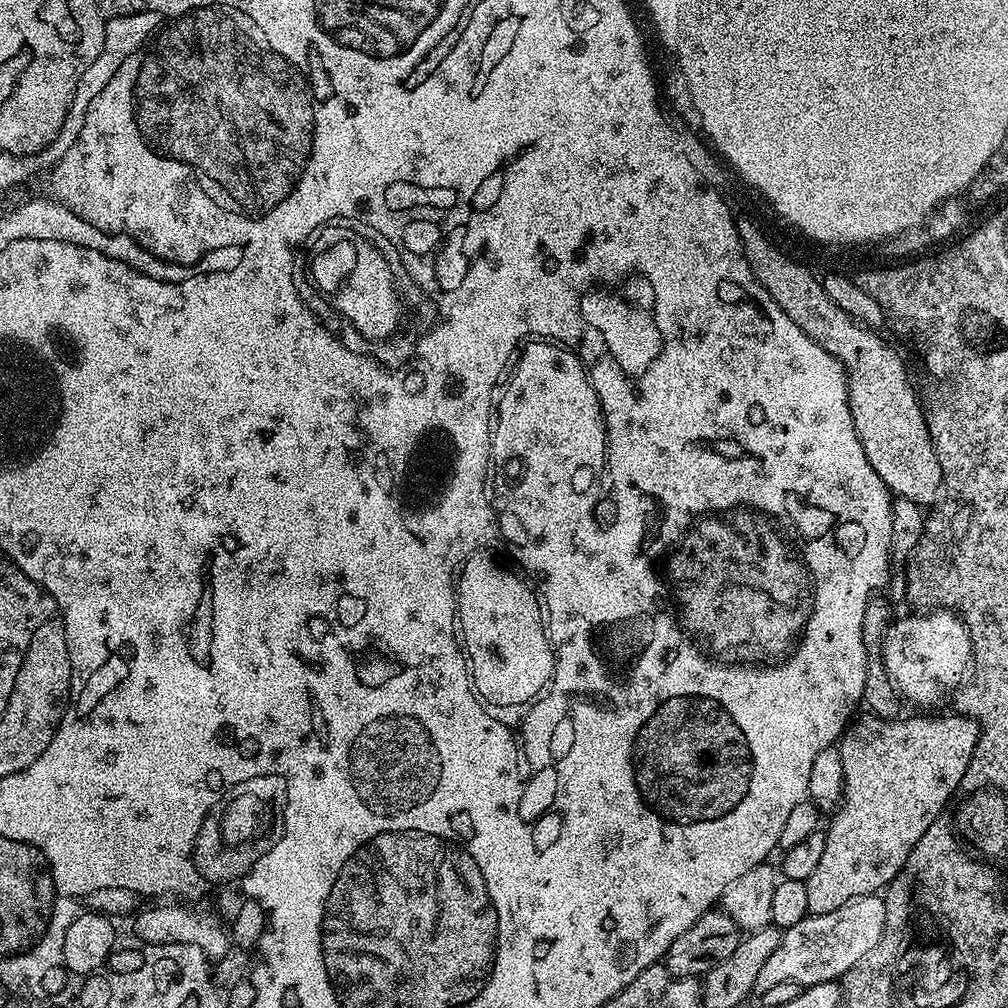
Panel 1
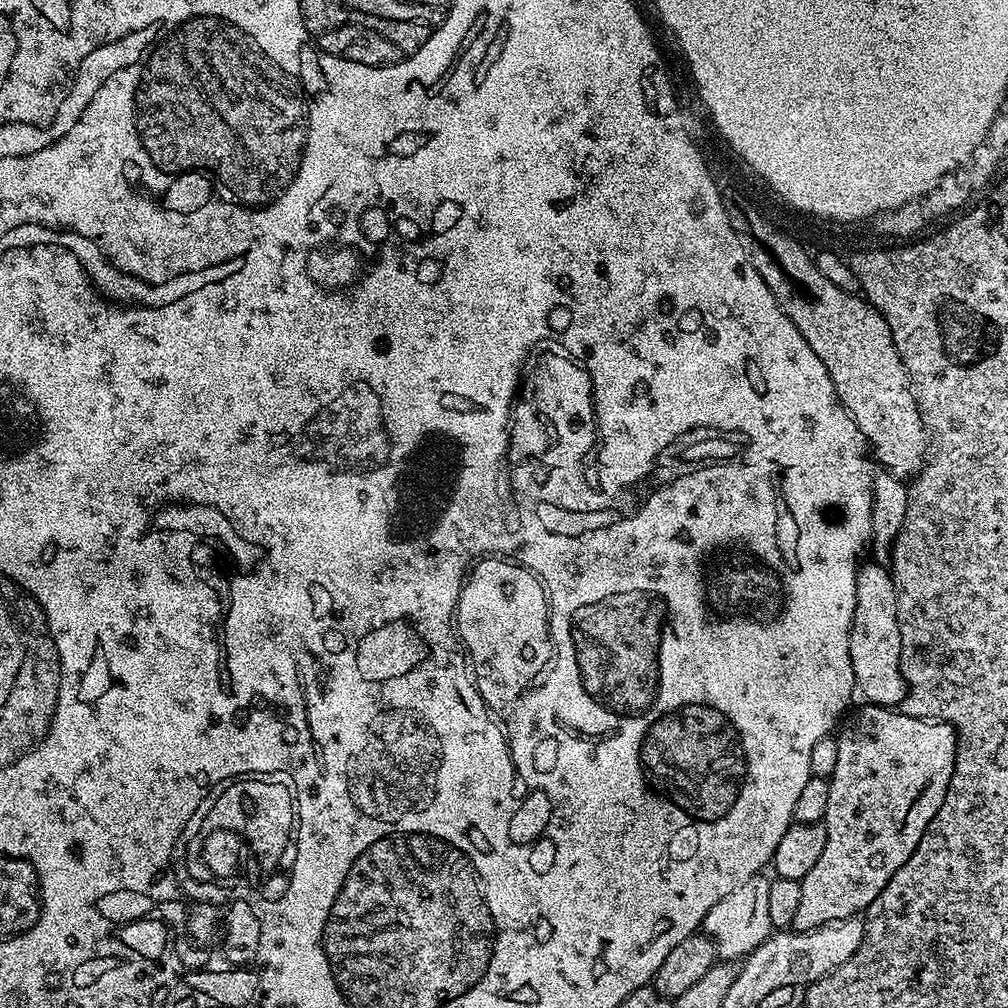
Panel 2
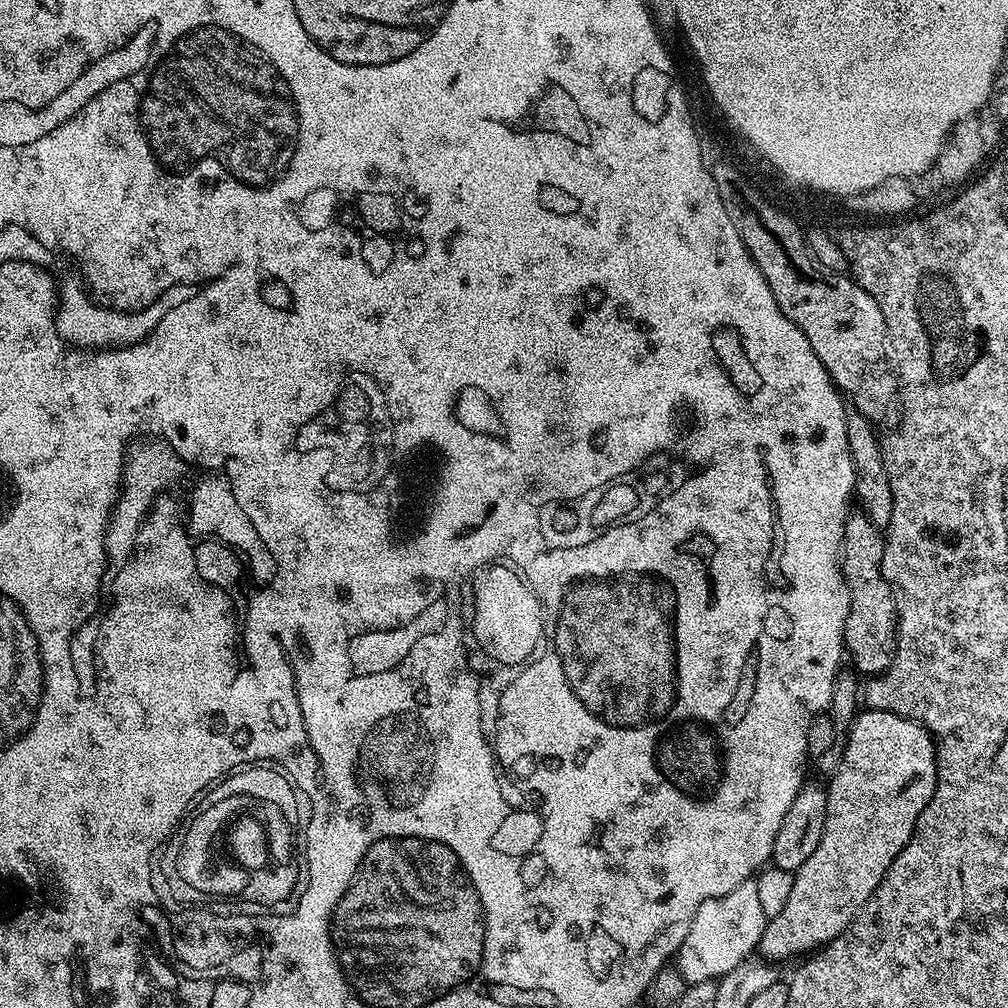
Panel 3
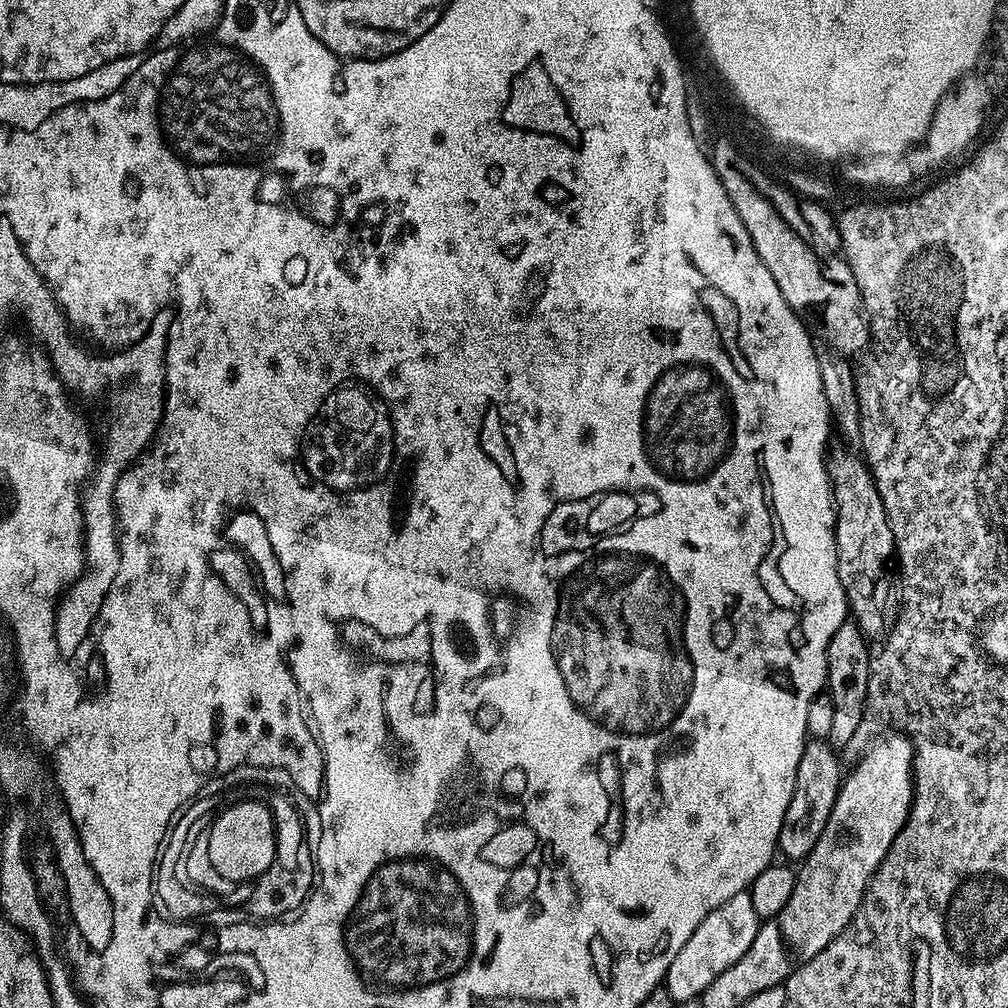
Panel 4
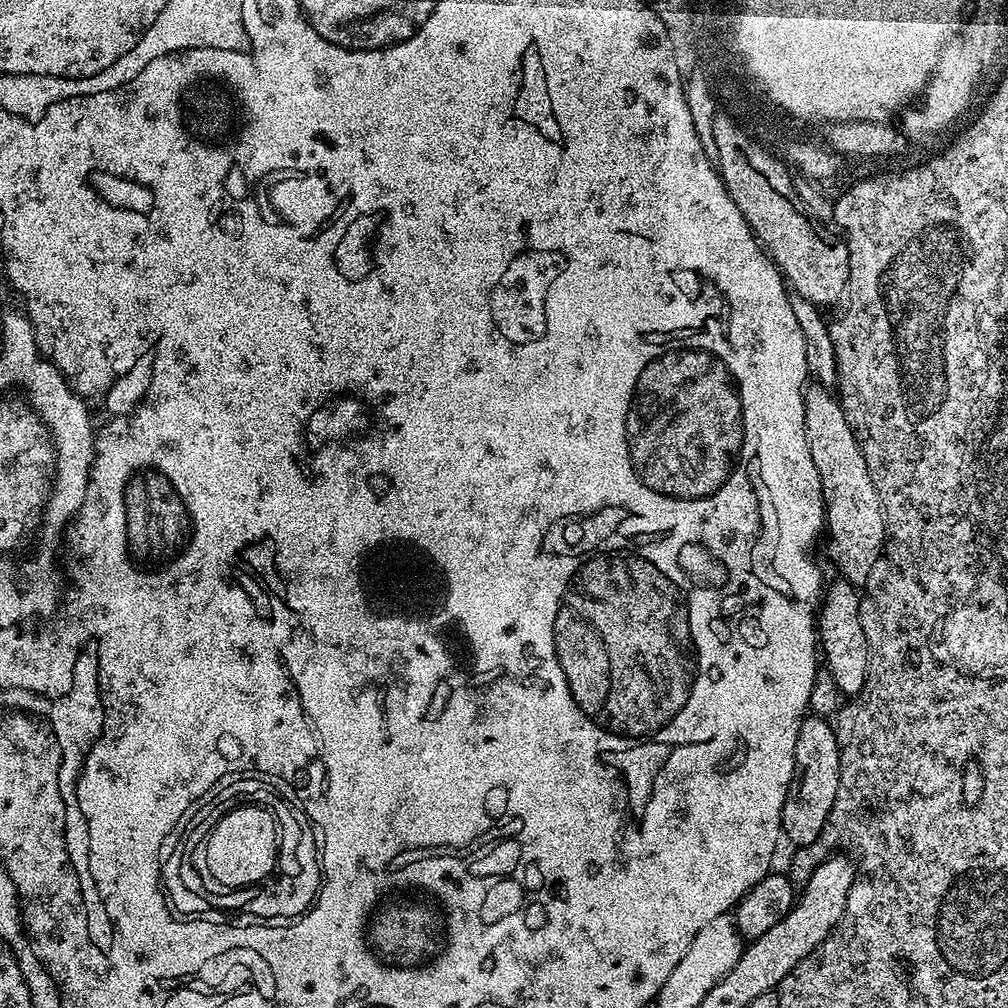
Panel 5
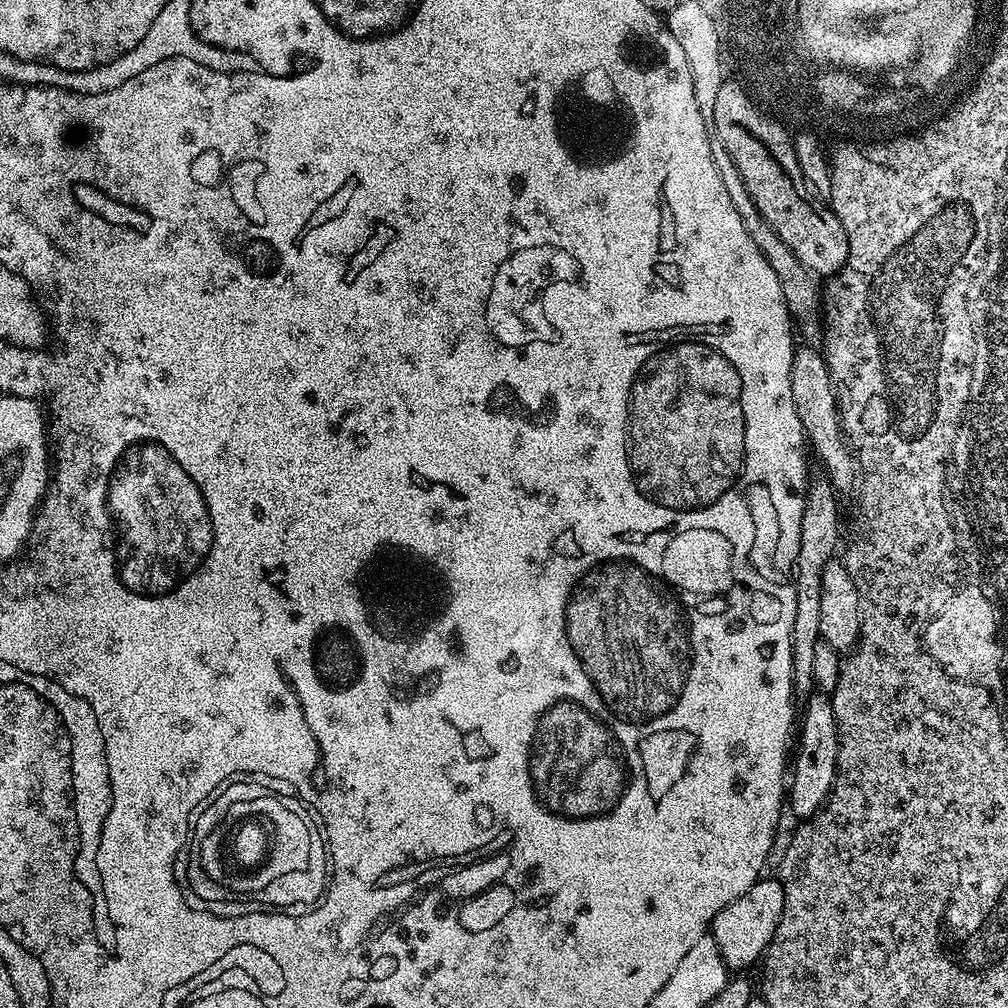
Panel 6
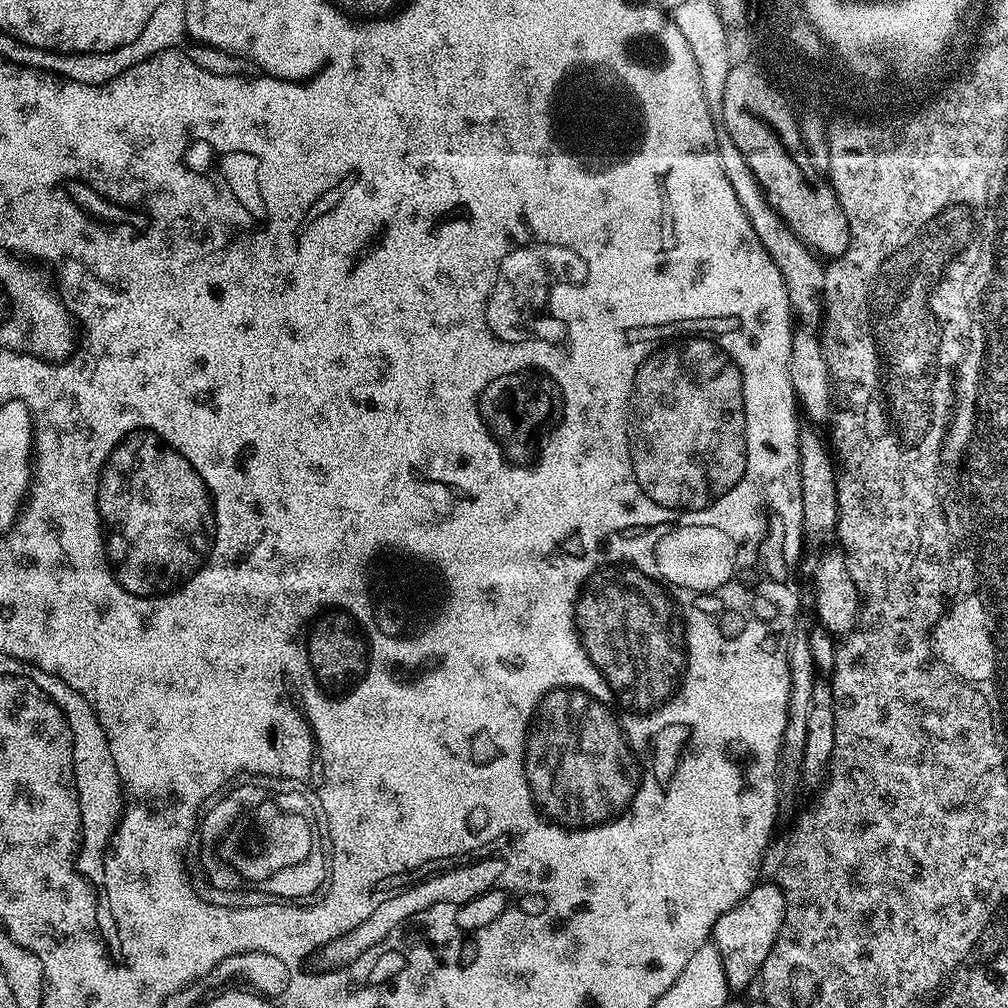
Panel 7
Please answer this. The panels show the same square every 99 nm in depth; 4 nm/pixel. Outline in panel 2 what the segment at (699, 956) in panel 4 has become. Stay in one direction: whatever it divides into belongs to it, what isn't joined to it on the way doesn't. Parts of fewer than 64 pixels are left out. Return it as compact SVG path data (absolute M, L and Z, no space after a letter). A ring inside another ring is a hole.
M761 874L746 878L738 890L726 894L722 902L710 906L704 915L702 925L703 935L710 937L716 944L716 954L720 960L739 961L748 956L757 948L767 936L771 936L774 929L770 922L770 880L767 875Z

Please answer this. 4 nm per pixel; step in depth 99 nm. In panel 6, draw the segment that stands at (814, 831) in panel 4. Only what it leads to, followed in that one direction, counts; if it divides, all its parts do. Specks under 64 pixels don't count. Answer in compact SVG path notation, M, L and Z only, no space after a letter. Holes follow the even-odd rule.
M813 691L803 701L804 717L798 720L798 740L800 745L794 748L794 763L790 768L790 787L786 792L786 804L799 818L811 818L823 809L832 783L836 777L836 759L838 758L838 726L834 718L832 701L823 692Z

